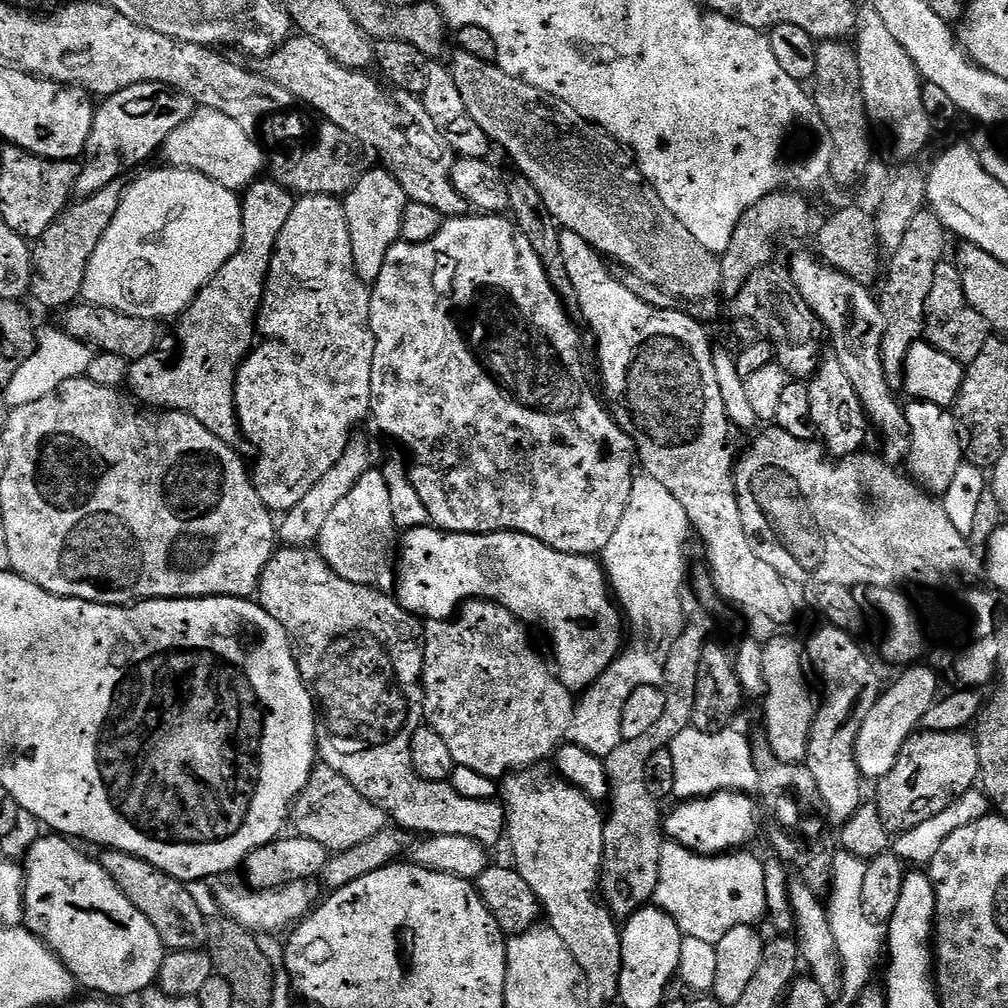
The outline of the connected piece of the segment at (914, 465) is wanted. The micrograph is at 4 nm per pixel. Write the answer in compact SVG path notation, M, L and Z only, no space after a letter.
M913 400L905 405L904 414L911 430L907 471L929 495L944 496L952 485L958 468L964 463L959 421L949 409Z

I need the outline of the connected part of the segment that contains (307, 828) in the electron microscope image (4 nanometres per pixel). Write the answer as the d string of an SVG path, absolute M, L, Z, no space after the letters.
M320 762L312 770L312 778L308 785L296 795L296 801L292 804L290 824L295 835L305 836L314 842L322 842L329 853L345 852L350 846L358 846L358 842L366 842L366 838L374 838L383 828L389 827L388 815L370 798L358 794L338 770L328 767Z

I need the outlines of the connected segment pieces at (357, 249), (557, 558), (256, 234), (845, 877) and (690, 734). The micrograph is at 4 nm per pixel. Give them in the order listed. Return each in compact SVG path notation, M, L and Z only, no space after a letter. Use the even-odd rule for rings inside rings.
M372 166L346 193L342 203L346 226L350 226L350 250L354 250L356 273L365 284L371 286L375 284L378 274L382 274L386 254L390 254L400 240L402 214L406 214L406 206L410 203L408 195L406 190L402 190L402 182L398 182L392 172L383 166Z
M435 526L409 528L403 533L398 544L398 567L394 595L406 611L417 618L423 618L425 621L451 619L456 615L460 605L467 604L470 600L492 600L495 604L500 604L506 610L510 610L510 614L514 614L524 621L525 625L533 626L532 624L537 624L552 639L552 648L556 651L555 667L558 669L564 683L576 694L583 693L606 669L611 668L613 662L616 661L616 657L620 655L622 645L626 640L626 620L622 615L619 603L617 603L613 593L610 591L608 577L604 574L601 561L590 556L562 554L558 550L554 550L550 546L546 546L521 532L444 532L441 528Z
M272 178L264 179L257 179L255 184L249 184L243 189L240 209L244 241L234 258L230 258L230 262L226 262L226 266L222 266L222 270L218 270L218 274L214 274L214 278L210 278L210 282L202 286L192 305L180 313L175 321L176 345L172 348L172 356L167 350L151 352L146 354L146 358L138 358L128 365L126 388L141 405L153 410L186 414L202 422L202 426L206 426L210 434L233 446L239 445L242 440L240 419L236 413L236 372L257 343L260 304L264 300L264 287L268 281L274 246L278 242L278 234L282 234L282 226L286 226L297 202L297 197L285 185L277 184Z
M840 858L835 861L834 875L830 880L830 888L832 884L832 904L831 907L836 907L835 915L832 916L832 929L837 938L842 941L844 957L844 990L842 993L843 1003L848 1003L848 1006L855 1005L856 999L860 996L861 990L869 987L872 976L872 971L875 970L876 964L872 960L868 960L875 954L876 948L872 943L876 939L881 939L882 932L875 923L869 922L865 919L863 914L863 906L860 903L862 898L862 886L865 885L865 877L867 870L867 863L852 862L848 865L847 859ZM852 918L858 918L858 926L853 926ZM880 930L880 932L879 932ZM864 943L864 945L860 945Z
M689 726L672 740L670 747L671 757L674 758L675 799L700 799L714 793L731 791L757 793L758 772L754 767L751 739L734 729L704 732Z

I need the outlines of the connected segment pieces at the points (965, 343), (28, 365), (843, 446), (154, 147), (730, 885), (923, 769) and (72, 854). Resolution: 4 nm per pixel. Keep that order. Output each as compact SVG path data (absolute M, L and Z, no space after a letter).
M945 262L934 270L934 287L930 289L930 298L926 298L924 311L923 339L933 344L942 354L950 354L958 363L965 366L974 362L982 354L982 346L990 338L988 323L966 302L966 290L962 290L962 274L958 274L955 263Z
M41 327L36 338L34 354L30 354L30 358L26 358L22 366L18 366L14 378L10 378L10 386L6 386L2 394L2 400L8 403L9 409L26 406L29 402L38 402L38 398L46 398L46 394L58 390L62 382L87 377L93 355L93 349L83 344L81 340L75 340L73 336L66 334L63 328Z
M834 358L821 359L820 367L808 384L808 393L812 421L829 457L843 458L857 455L863 449L860 447L863 446L868 432L870 433L870 423L858 398L858 392L854 390L846 370L842 370L842 362Z
M156 81L130 86L107 97L101 104L104 105L95 109L90 138L84 147L86 159L80 164L75 190L75 195L80 198L98 194L98 190L110 186L110 182L120 180L123 172L138 167L155 152L157 155L166 138L170 138L170 134L174 134L174 130L178 130L178 126L191 118L198 108L197 102L186 93Z
M666 842L662 846L654 904L677 923L684 936L716 945L727 932L734 930L734 926L755 925L765 919L766 886L769 883L769 877L764 877L763 862L758 857L751 856L748 850L725 852L719 856L701 856L699 852L692 852L686 846Z
M917 730L902 746L890 774L880 777L875 785L874 803L882 814L882 826L890 834L909 832L922 822L942 814L962 794L973 791L980 778L976 737L971 731L930 732Z
M44 834L33 842L22 857L24 869L24 924L29 932L43 940L64 965L72 971L72 976L81 989L89 988L89 993L104 998L116 996L139 997L141 992L157 983L157 976L166 955L166 949L158 930L150 926L150 918L118 890L114 878L106 874L99 859L79 852L71 839L59 834Z

